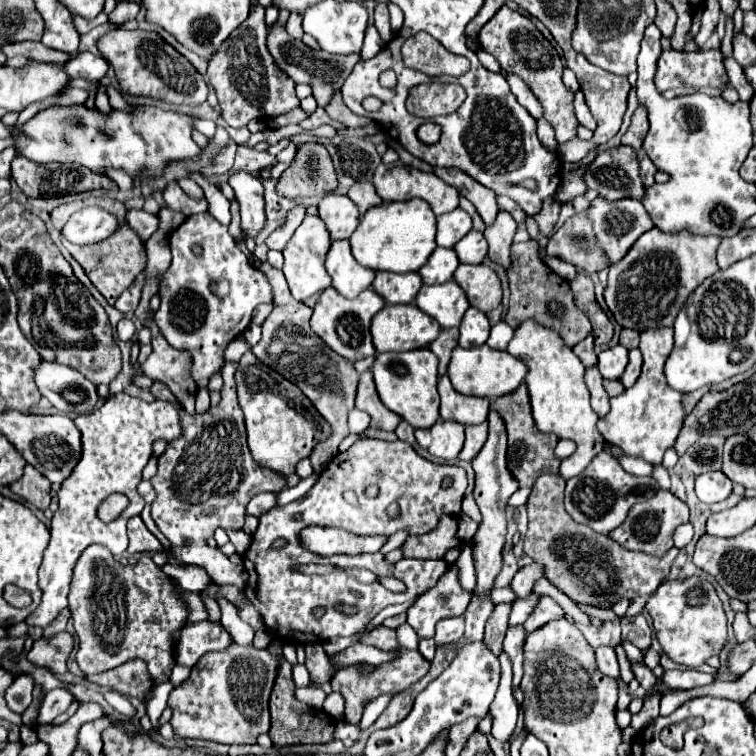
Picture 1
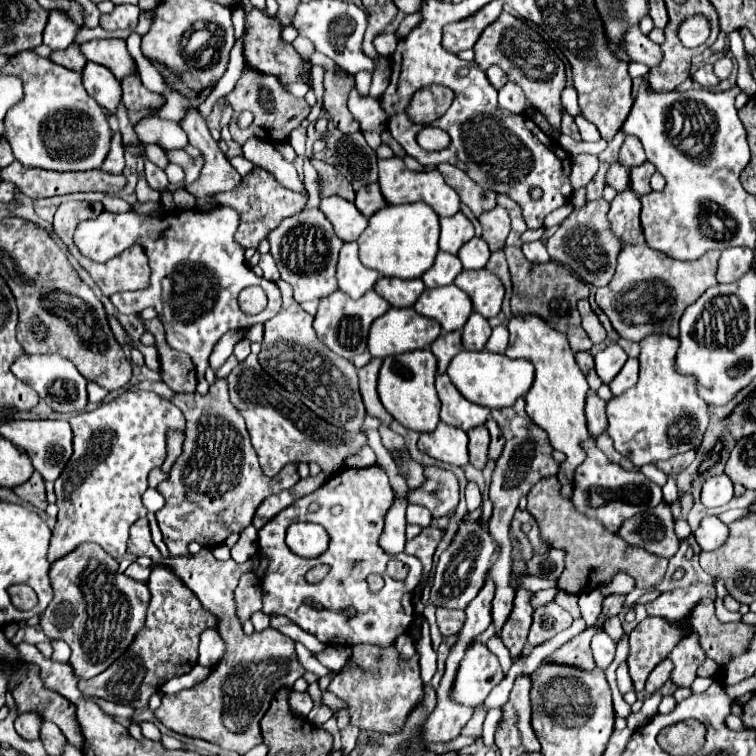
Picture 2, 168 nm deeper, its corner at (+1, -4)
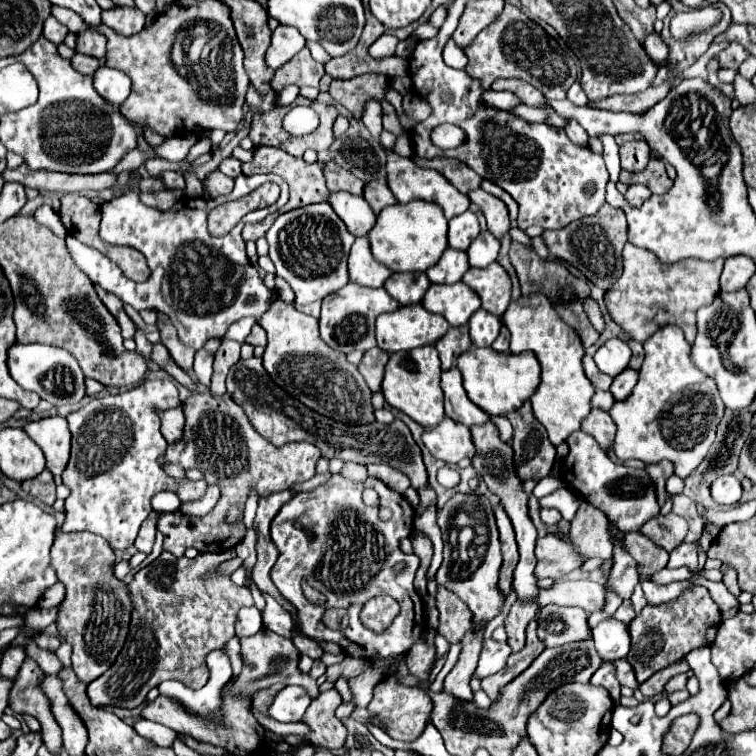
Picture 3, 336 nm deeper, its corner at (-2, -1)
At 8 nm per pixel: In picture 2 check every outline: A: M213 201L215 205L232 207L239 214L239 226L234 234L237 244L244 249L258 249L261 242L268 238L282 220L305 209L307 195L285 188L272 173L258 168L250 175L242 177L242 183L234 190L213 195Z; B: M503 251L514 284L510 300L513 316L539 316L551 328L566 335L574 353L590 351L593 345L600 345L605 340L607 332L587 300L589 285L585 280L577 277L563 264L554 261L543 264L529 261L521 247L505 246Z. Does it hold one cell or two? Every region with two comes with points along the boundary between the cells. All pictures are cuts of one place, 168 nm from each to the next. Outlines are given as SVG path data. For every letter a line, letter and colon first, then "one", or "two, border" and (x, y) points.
A: one
B: two, border (586, 299), (581, 298), (576, 306), (580, 323), (593, 344)

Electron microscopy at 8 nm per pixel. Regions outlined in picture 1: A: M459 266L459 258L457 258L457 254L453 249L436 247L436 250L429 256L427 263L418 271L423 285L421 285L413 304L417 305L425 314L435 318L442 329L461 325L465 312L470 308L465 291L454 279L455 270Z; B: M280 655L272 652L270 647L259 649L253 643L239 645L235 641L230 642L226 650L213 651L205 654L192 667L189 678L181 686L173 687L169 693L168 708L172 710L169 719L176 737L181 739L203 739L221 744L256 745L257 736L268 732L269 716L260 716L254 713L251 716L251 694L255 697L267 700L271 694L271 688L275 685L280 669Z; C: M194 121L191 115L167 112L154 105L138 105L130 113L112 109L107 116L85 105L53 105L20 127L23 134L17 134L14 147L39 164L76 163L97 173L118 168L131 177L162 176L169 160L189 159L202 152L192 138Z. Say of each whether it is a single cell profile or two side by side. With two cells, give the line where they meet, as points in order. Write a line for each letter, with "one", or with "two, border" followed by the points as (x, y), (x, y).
A: two, border (453, 279), (451, 278), (442, 283), (423, 285)
B: one
C: one

